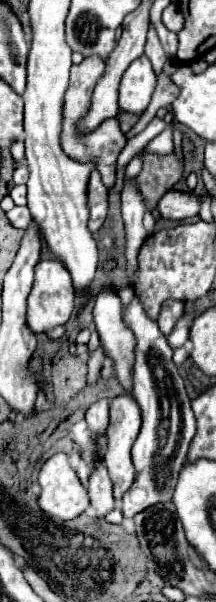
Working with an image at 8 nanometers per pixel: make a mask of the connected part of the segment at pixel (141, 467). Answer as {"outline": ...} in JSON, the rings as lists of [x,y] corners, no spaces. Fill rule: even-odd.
{"outline":[[[138,297],[126,307],[124,319],[136,335],[136,361],[134,361],[134,399],[140,405],[142,429],[132,447],[132,461],[136,467],[136,481],[122,497],[124,517],[134,517],[150,505],[164,503],[172,499],[176,477],[184,465],[188,445],[196,433],[196,417],[190,407],[190,397],[184,389],[184,381],[172,361],[172,347],[166,335],[160,333],[158,323],[148,319]],[[156,457],[166,457],[164,467],[158,465]],[[162,475],[162,485],[156,481]]]}

